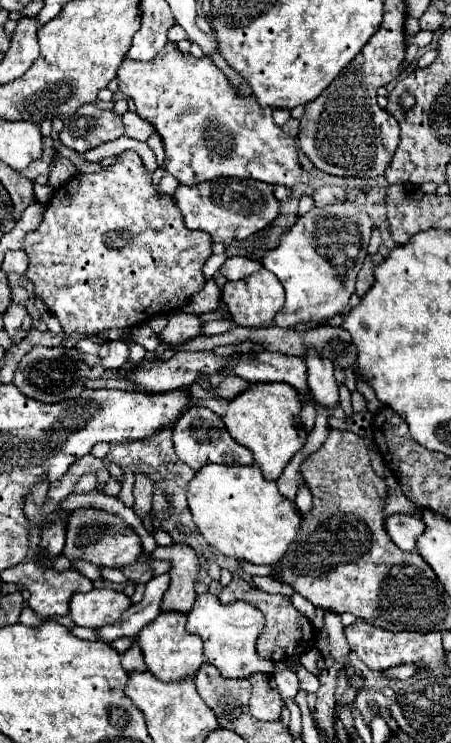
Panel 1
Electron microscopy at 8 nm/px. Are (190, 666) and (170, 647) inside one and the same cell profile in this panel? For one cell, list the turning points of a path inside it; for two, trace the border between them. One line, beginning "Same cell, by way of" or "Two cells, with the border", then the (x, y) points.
Same cell, by way of (165, 655)

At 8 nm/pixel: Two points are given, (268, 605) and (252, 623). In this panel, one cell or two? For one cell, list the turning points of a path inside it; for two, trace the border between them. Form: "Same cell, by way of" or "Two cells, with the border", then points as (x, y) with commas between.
Two cells, with the border (236, 601), (244, 601), (249, 605), (255, 606), (255, 609), (260, 610), (261, 615), (264, 617), (264, 627), (259, 641), (257, 641), (257, 651)

